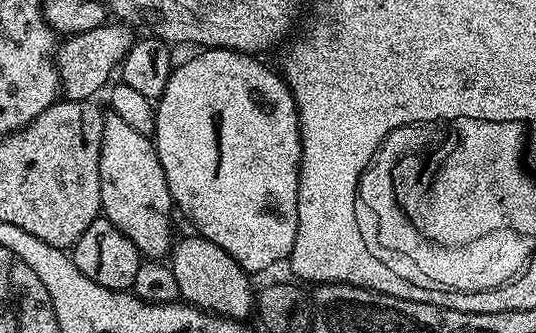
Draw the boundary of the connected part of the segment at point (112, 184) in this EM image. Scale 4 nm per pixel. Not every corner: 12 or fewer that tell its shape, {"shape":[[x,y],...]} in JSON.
{"shape":[[103,121],[102,214],[140,256],[173,246],[173,204],[154,142]]}

